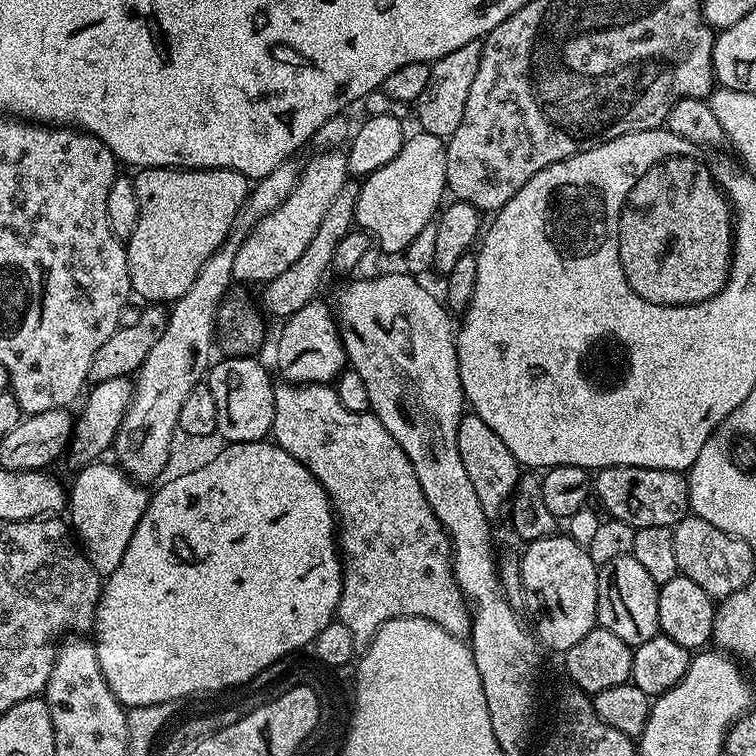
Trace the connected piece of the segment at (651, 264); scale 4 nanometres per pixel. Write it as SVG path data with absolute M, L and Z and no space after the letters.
M667 156L640 175L632 188L632 204L624 212L624 240L620 240L618 250L626 282L634 294L655 304L697 304L714 298L728 285L734 217L720 189L717 177L715 180L696 156Z

